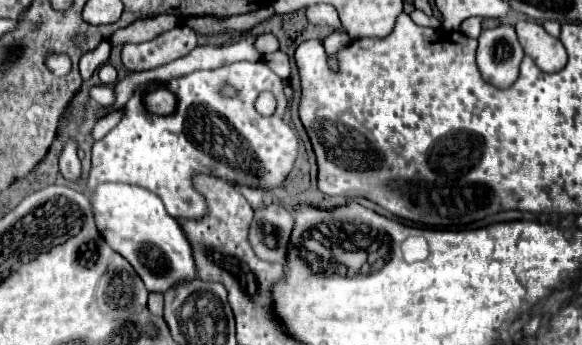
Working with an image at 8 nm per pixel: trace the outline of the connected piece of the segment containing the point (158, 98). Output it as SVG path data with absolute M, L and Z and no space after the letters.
M158 87L144 95L144 105L156 115L170 115L172 107L176 107L176 97L168 87Z

